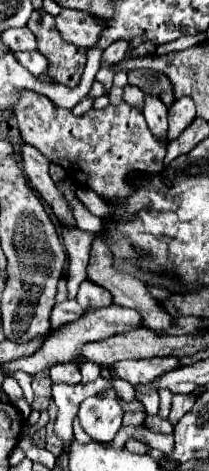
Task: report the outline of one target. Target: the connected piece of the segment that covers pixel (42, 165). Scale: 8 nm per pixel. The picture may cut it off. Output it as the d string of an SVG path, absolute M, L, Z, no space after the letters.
M22 143L22 147L20 147L20 159L22 159L24 173L28 175L32 187L42 195L42 199L46 203L50 203L54 215L64 225L74 225L74 217L72 217L72 211L70 211L68 203L64 201L64 197L60 195L60 191L56 189L54 181L48 175L50 161L38 149L34 149L30 143Z

